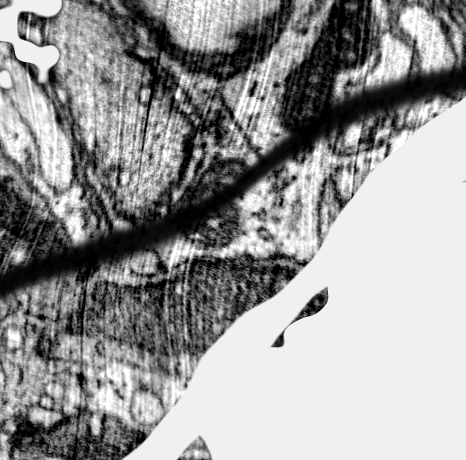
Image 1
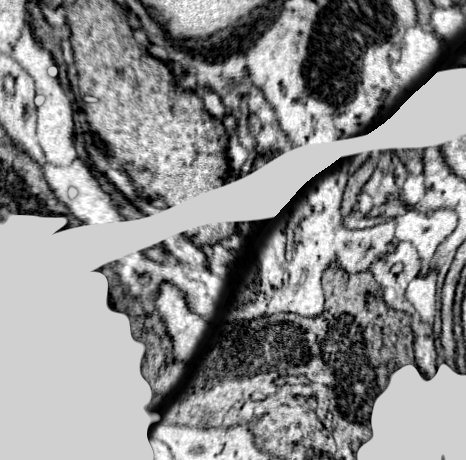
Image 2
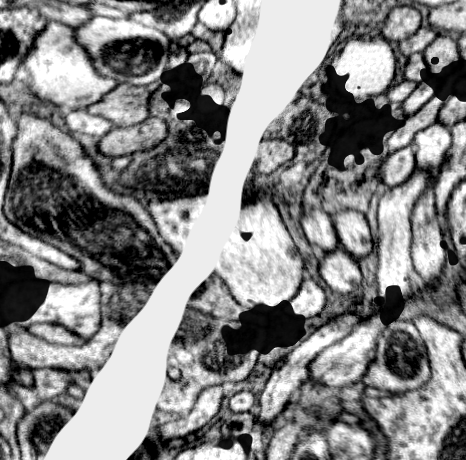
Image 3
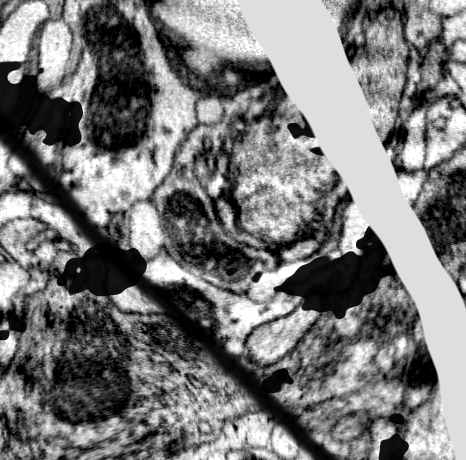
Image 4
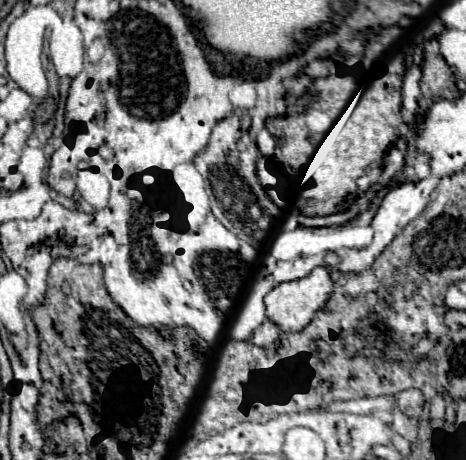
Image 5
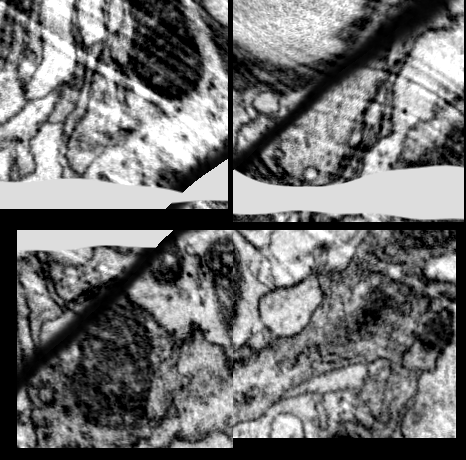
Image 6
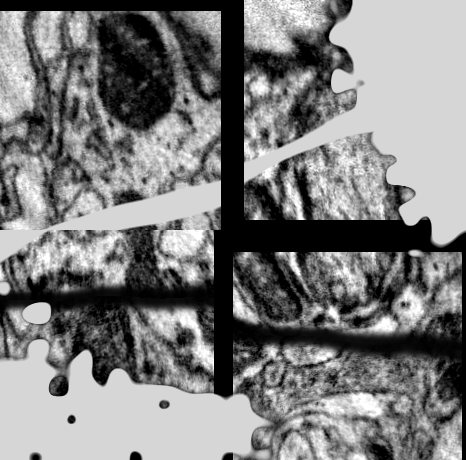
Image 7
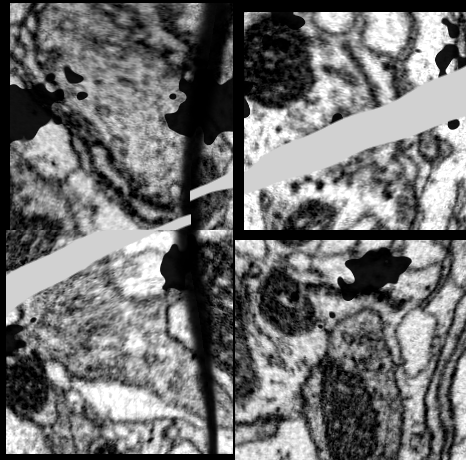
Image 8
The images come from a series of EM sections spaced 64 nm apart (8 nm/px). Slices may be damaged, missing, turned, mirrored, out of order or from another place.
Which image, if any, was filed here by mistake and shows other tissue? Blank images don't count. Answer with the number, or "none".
3

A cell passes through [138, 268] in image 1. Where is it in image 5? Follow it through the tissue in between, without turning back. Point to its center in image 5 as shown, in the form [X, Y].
[266, 335]

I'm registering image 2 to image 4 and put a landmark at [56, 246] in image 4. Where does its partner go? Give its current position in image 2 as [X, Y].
[371, 271]

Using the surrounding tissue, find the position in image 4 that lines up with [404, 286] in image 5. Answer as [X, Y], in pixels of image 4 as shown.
[383, 296]

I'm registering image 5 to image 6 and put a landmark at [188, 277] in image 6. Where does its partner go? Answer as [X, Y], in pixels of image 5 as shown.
[176, 292]

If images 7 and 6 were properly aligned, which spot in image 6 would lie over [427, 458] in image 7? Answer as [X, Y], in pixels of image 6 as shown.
[410, 411]

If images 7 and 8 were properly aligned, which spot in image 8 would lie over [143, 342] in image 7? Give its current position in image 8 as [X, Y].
[311, 385]

